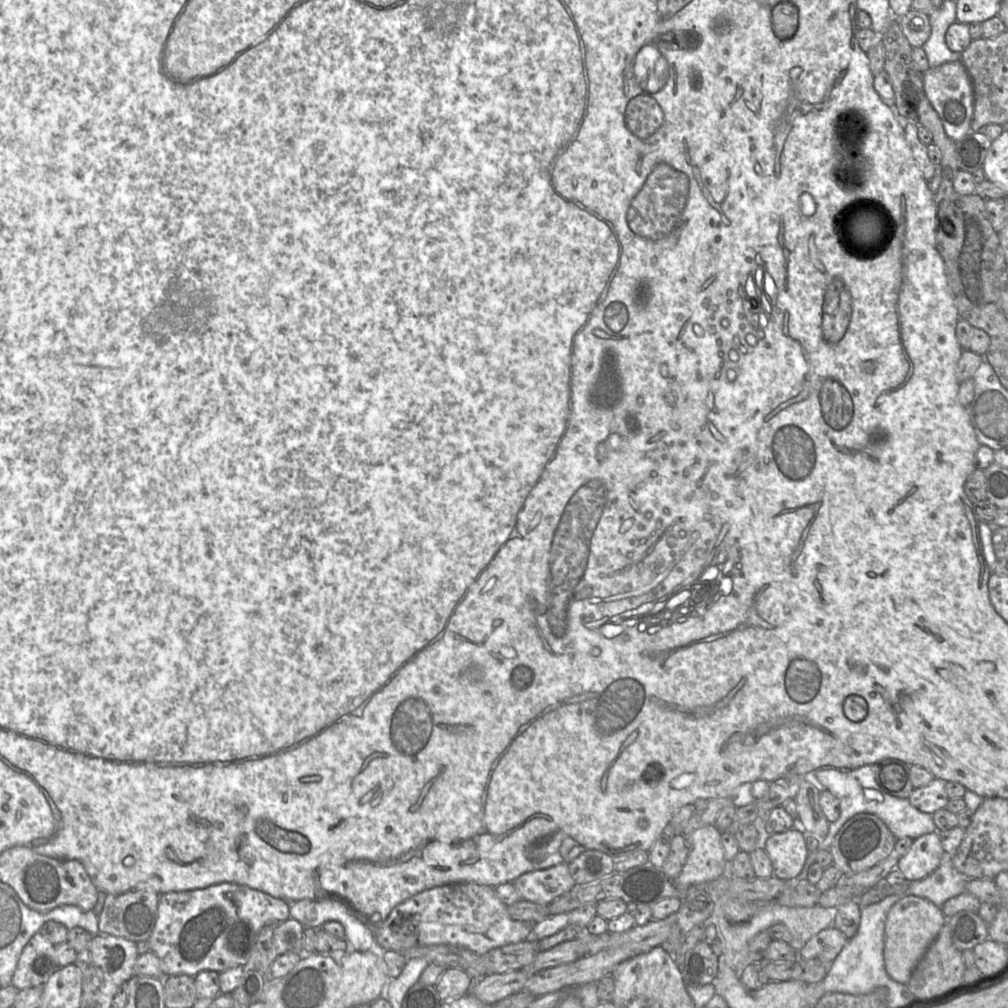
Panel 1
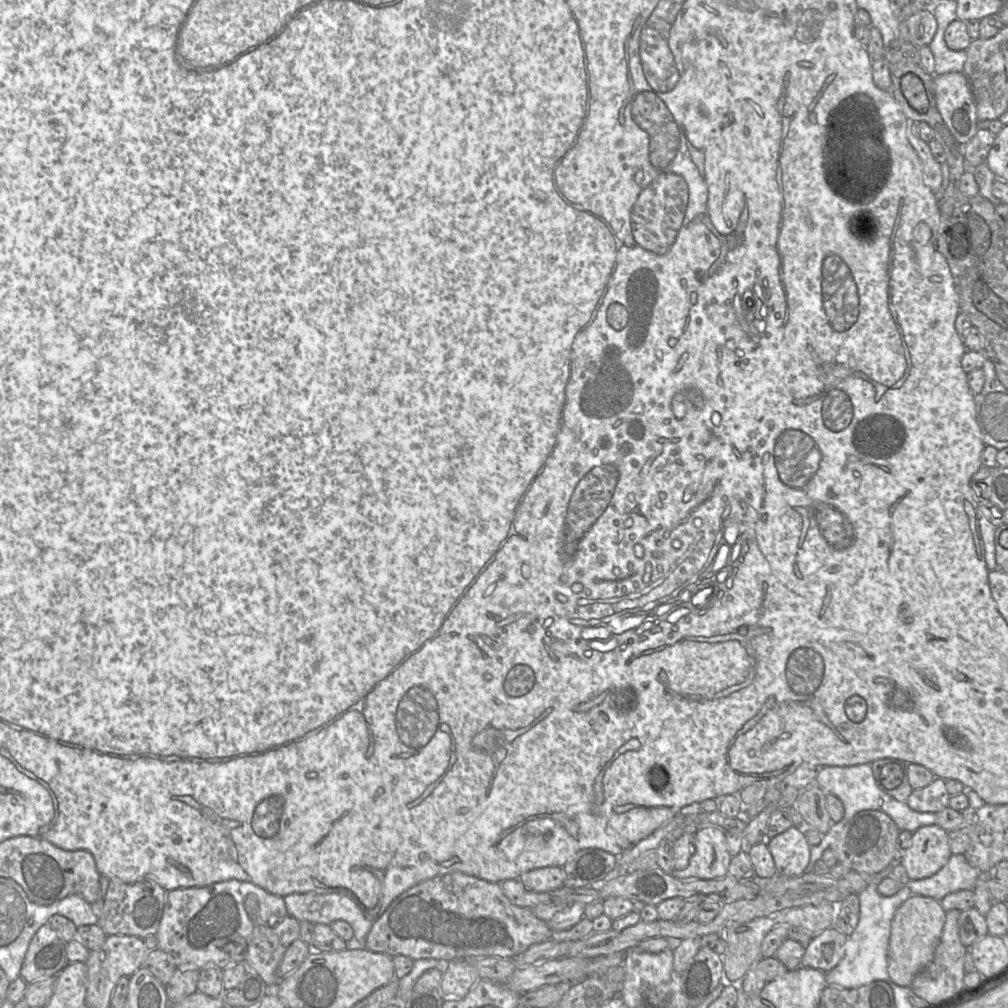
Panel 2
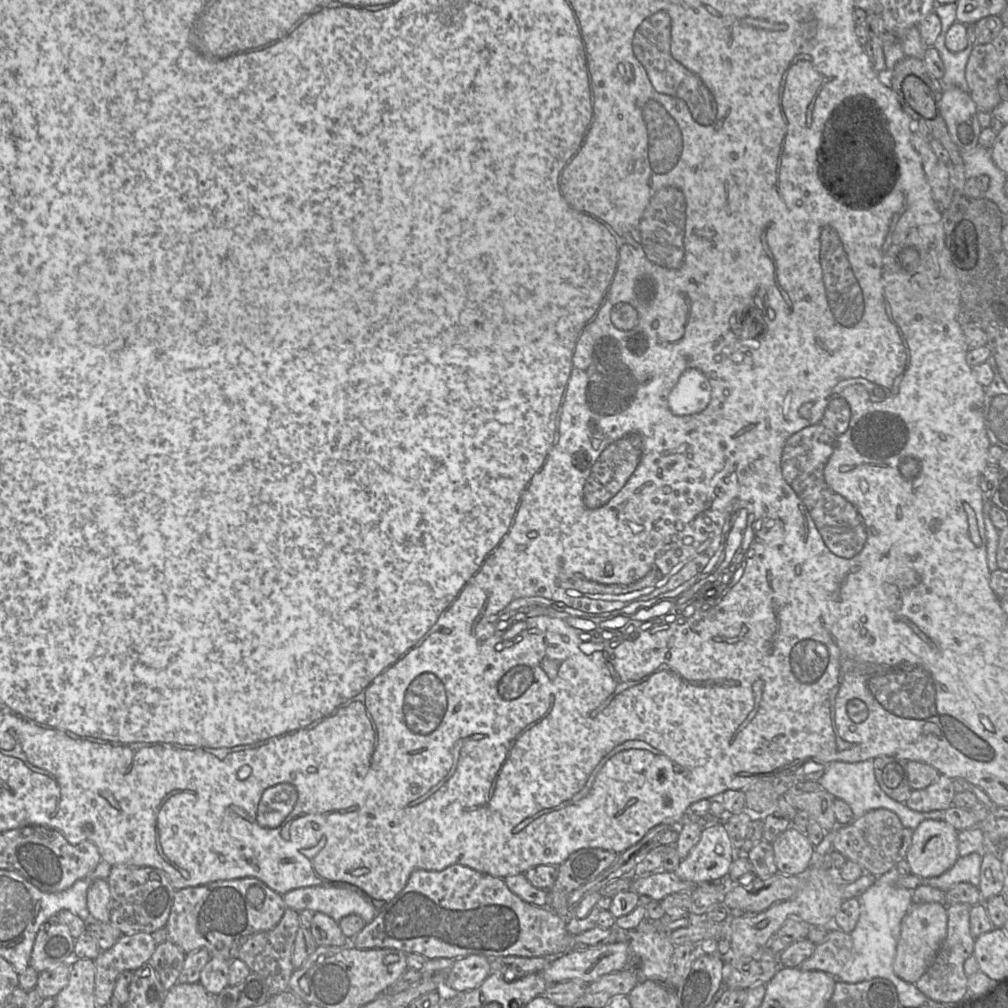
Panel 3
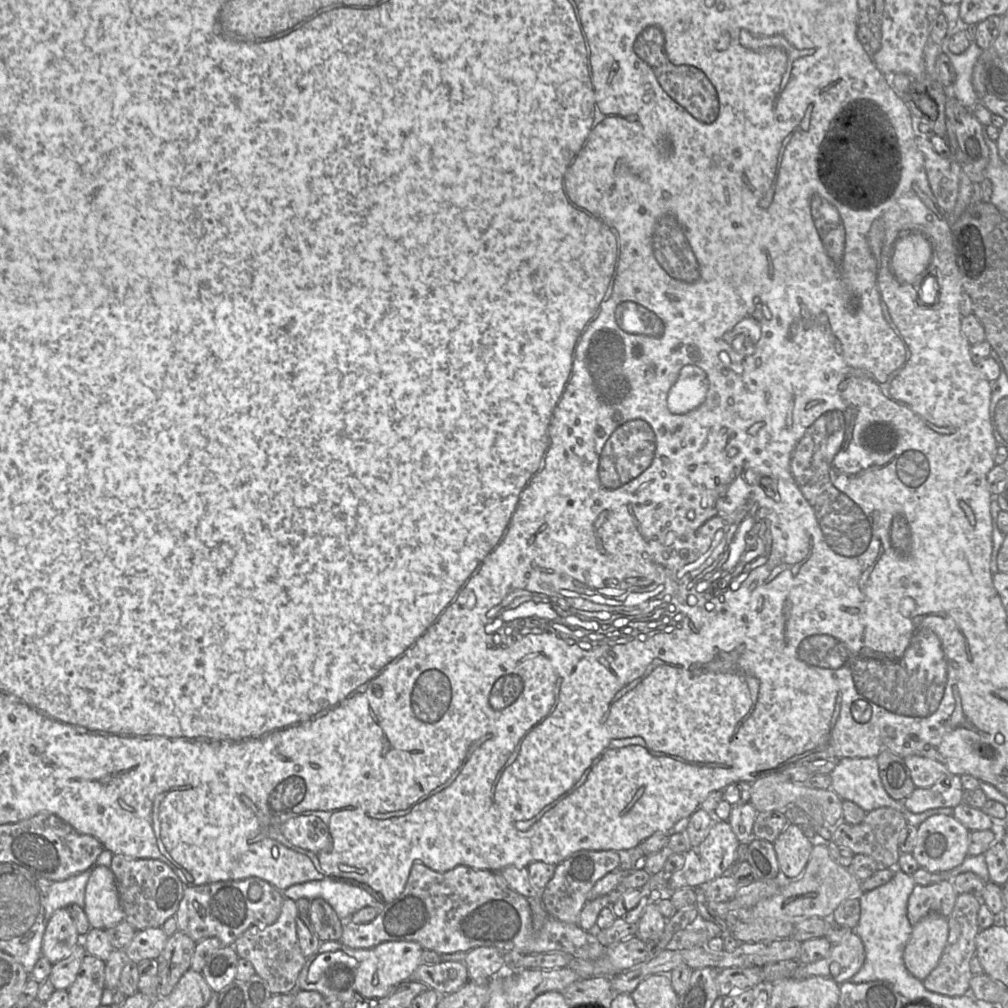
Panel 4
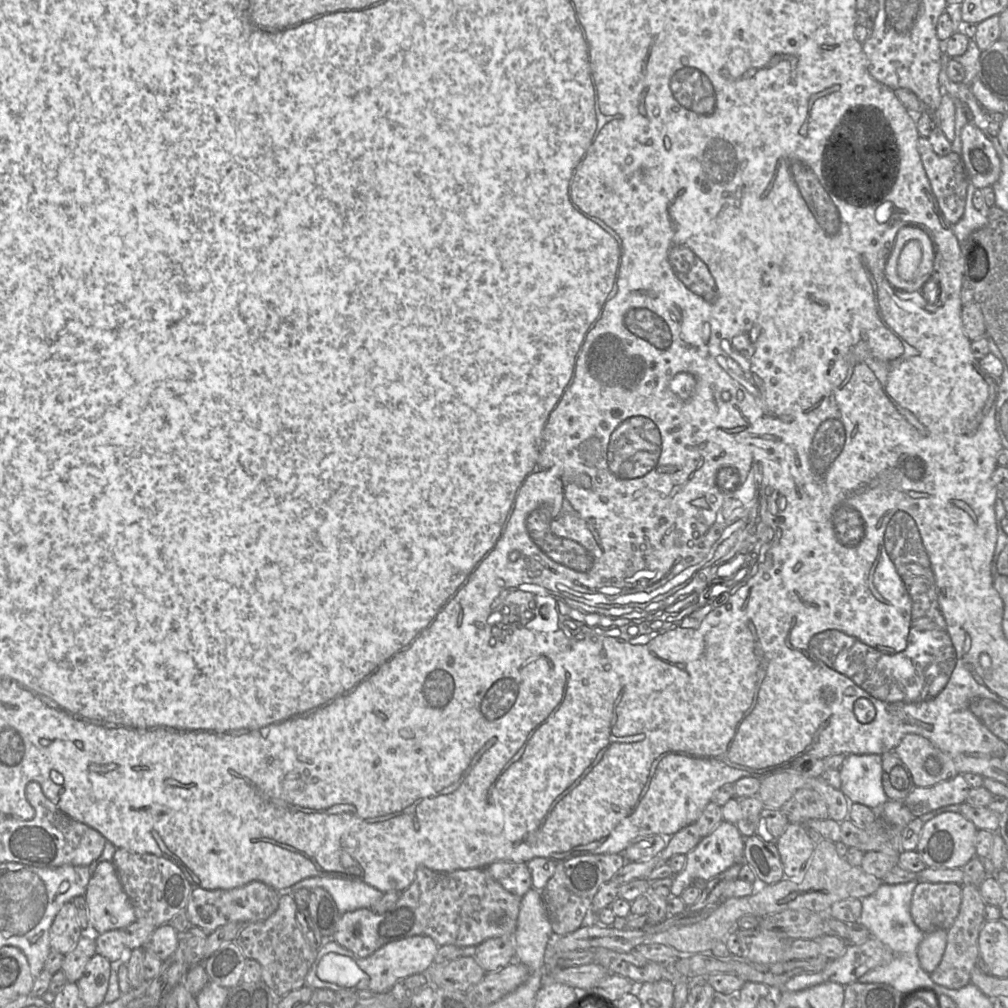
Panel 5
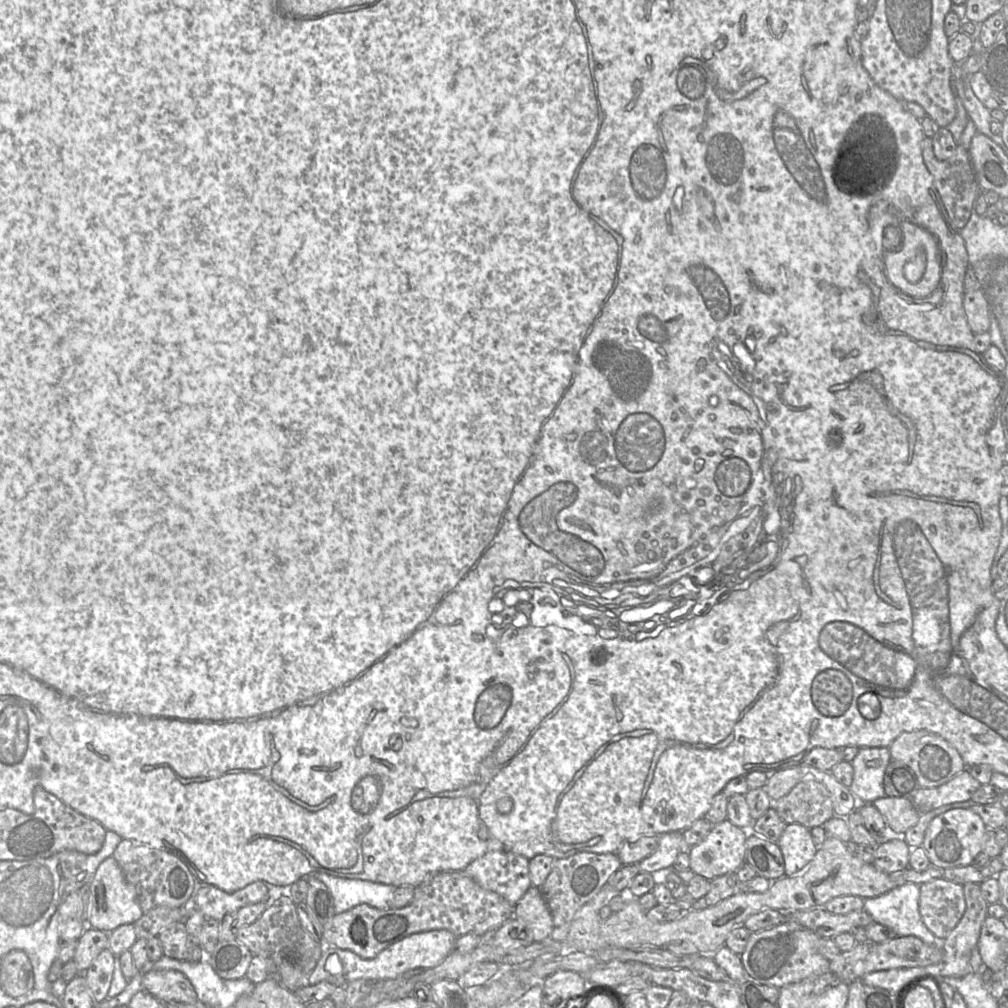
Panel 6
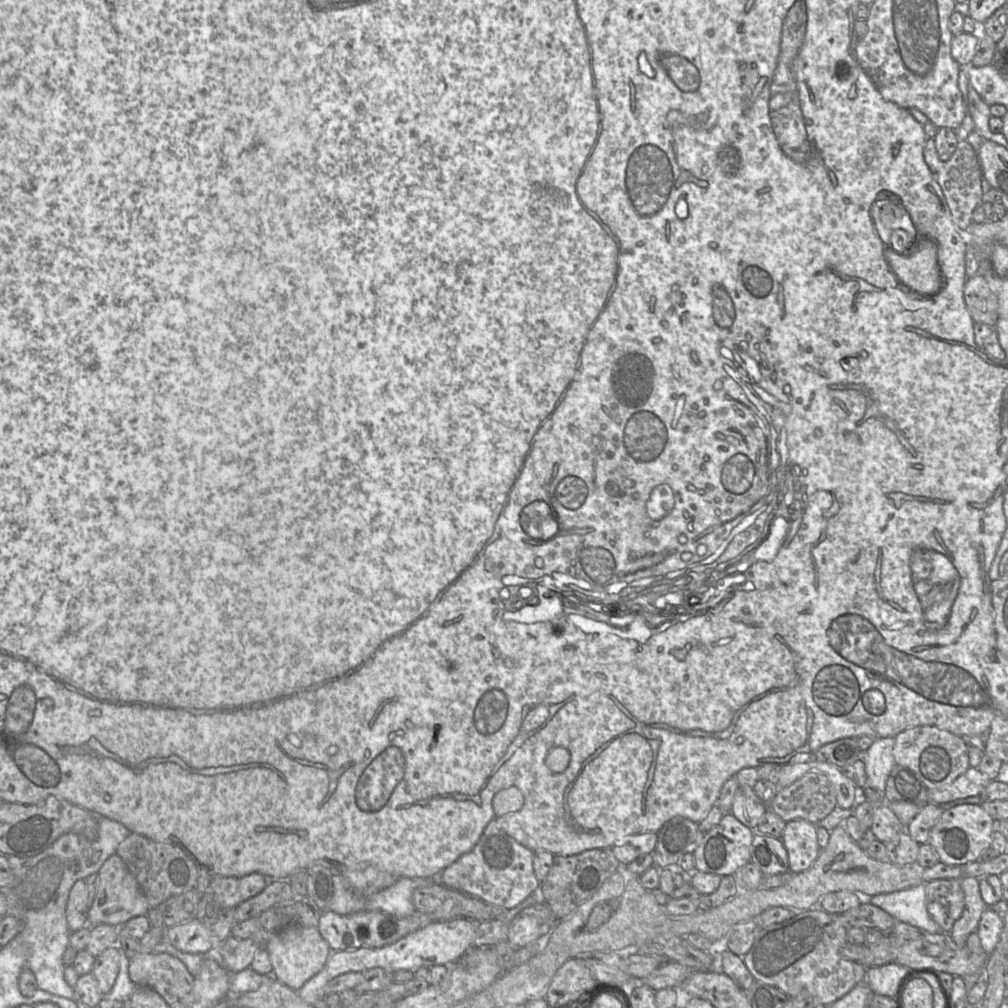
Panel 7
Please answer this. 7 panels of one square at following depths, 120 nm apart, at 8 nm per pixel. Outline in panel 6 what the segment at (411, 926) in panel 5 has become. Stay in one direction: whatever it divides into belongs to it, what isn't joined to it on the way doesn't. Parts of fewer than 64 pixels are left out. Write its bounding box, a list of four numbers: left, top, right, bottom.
[323,871,514,959]

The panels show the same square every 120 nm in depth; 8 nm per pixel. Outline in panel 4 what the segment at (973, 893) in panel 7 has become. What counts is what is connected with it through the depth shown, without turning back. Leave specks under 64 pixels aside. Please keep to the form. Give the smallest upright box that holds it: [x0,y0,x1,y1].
[922,893,981,997]

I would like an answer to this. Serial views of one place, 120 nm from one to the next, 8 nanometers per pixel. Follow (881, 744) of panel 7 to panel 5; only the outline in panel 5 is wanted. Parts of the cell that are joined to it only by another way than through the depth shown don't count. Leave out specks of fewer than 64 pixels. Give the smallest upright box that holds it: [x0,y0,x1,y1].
[839,755,889,813]

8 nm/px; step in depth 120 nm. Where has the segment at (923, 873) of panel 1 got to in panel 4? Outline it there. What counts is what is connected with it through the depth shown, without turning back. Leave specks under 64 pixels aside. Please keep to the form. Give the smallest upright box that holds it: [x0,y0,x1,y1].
[911,815,970,873]

